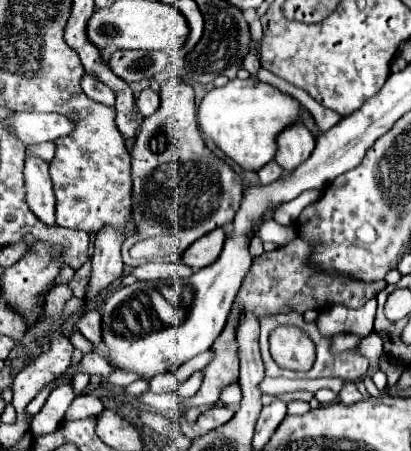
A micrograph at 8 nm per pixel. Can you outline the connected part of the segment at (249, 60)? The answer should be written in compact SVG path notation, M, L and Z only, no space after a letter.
M252 43L252 47L250 47L250 53L244 57L244 69L248 69L248 71L250 71L250 77L258 81L260 61L258 61L258 59L256 59L256 55L254 55L254 43Z

